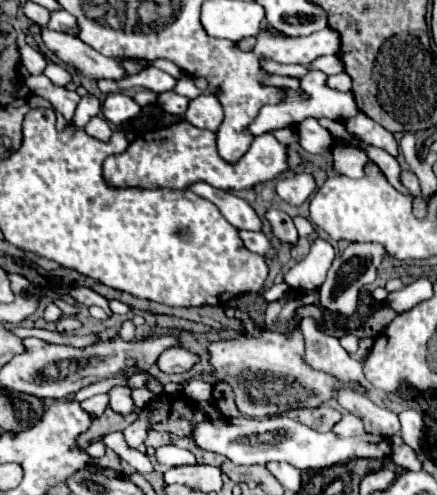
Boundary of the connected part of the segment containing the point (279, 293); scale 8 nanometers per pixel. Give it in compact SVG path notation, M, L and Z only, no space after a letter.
M277 282L277 284L273 284L267 292L263 292L263 298L265 298L267 302L275 302L275 300L281 300L287 292L289 292L289 286L287 286L285 282Z

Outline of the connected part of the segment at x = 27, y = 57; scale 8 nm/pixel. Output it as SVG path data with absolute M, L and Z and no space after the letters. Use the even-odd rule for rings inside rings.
M31 46L21 48L21 64L27 68L29 74L41 74L43 68L47 66L45 58L39 52L35 52Z

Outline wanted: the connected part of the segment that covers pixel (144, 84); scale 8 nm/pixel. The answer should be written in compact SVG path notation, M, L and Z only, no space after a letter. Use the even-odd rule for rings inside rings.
M145 68L141 74L131 76L131 78L119 78L119 80L99 80L99 90L105 94L117 92L117 90L127 90L127 88L147 88L153 92L167 92L175 86L175 78L169 76L167 72L159 68Z

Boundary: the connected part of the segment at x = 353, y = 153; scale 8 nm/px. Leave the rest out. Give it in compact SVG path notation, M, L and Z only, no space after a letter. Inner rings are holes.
M337 144L332 149L334 169L345 176L360 178L369 164L369 156L361 148L351 148L348 144Z

